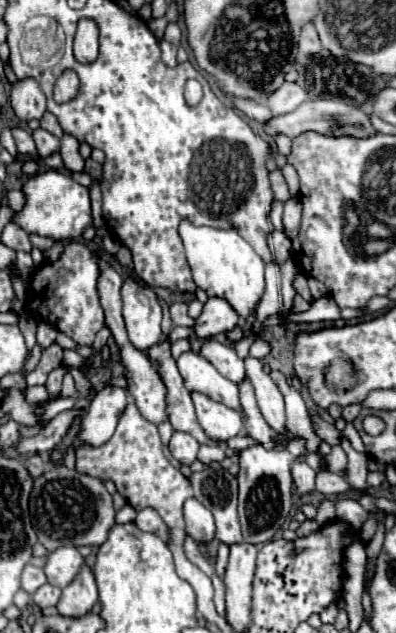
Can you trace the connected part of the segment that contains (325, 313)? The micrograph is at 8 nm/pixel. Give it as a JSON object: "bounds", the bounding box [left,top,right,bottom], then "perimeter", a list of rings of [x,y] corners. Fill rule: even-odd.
{"bounds":[288,297,340,323],"perimeter":[[[322,297],[318,303],[314,303],[306,313],[292,313],[288,317],[290,323],[300,323],[300,321],[338,321],[340,319],[340,309],[334,303],[332,297]]]}

